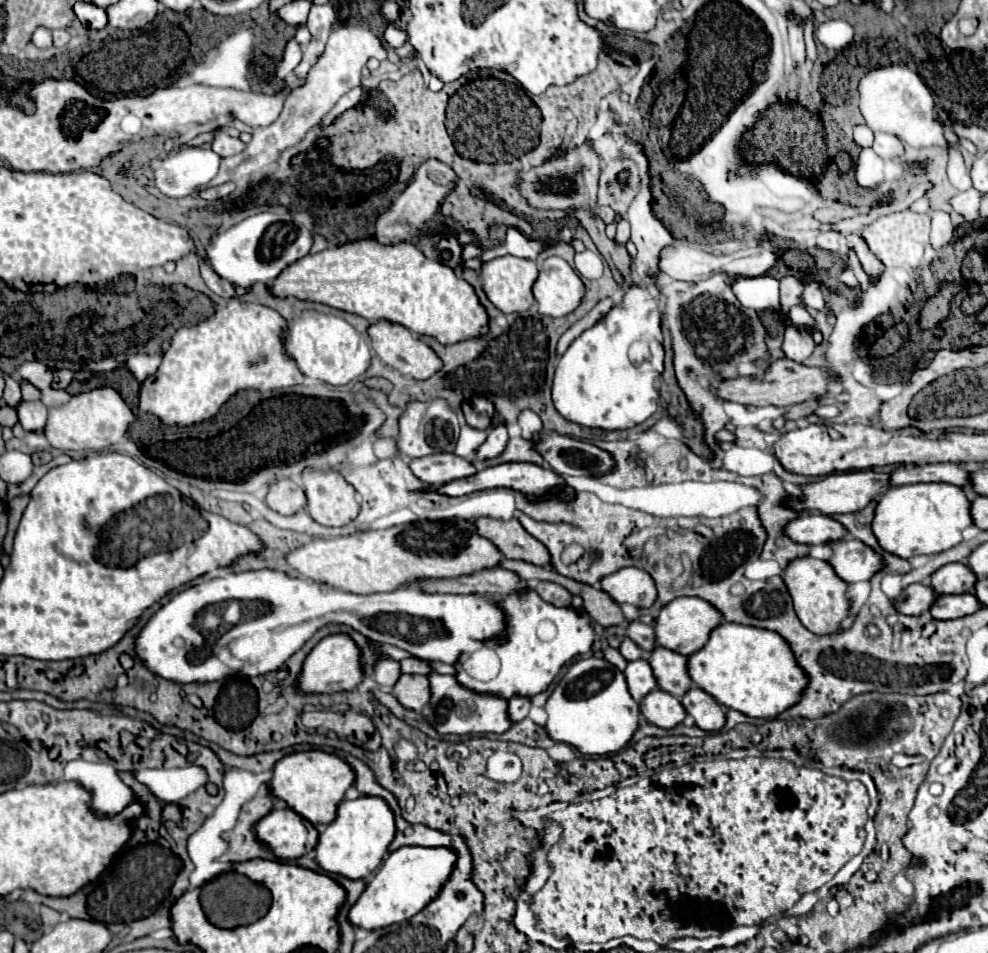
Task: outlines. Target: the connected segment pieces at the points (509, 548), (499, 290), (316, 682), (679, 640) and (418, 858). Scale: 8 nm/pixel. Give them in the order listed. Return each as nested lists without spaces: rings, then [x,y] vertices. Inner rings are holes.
[[[476,519],[478,533],[490,539],[508,559],[528,561],[540,567],[552,567],[550,553],[536,537],[526,533],[518,519],[500,521],[500,519]]]
[[[496,257],[484,263],[480,275],[488,299],[502,313],[520,313],[534,305],[532,285],[538,279],[538,267],[532,259]]]
[[[336,633],[324,637],[306,657],[302,673],[298,677],[298,687],[302,693],[332,693],[332,691],[352,691],[364,677],[360,649],[354,639],[346,633]]]
[[[678,597],[660,611],[656,619],[656,641],[666,649],[672,649],[682,655],[690,655],[702,649],[702,645],[706,645],[710,633],[722,621],[724,621],[722,613],[718,613],[718,609],[714,609],[714,605],[710,605],[708,601],[700,597]]]
[[[408,845],[390,853],[380,867],[380,873],[368,883],[358,903],[350,909],[350,921],[362,929],[382,929],[392,923],[410,919],[422,911],[448,881],[458,855],[450,847],[420,847]]]

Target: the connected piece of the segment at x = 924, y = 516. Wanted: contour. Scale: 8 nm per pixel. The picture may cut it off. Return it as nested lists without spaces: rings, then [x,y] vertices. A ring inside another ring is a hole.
[[[914,483],[902,489],[888,489],[876,507],[872,523],[882,549],[910,559],[916,555],[940,553],[962,541],[962,531],[972,525],[970,499],[962,487],[946,483]]]

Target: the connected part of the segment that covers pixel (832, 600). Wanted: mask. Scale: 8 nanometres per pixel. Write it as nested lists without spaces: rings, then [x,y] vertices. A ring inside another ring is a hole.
[[[800,557],[800,559],[790,561],[790,565],[782,573],[782,577],[784,577],[784,583],[786,583],[790,595],[792,595],[794,611],[808,631],[812,631],[816,635],[830,635],[830,633],[840,631],[842,621],[846,617],[850,617],[852,603],[846,597],[848,583],[842,581],[834,573],[832,565],[828,565],[826,561],[812,559],[812,557]]]

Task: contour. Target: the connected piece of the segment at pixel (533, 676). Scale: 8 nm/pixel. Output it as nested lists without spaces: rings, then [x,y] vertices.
[[[532,589],[524,591],[522,597],[510,595],[504,601],[500,601],[502,609],[508,615],[508,643],[498,645],[496,641],[490,641],[490,647],[500,657],[500,671],[492,681],[478,683],[462,669],[462,659],[456,663],[458,669],[458,681],[474,689],[478,693],[496,693],[502,699],[510,699],[514,695],[534,697],[542,693],[562,671],[566,663],[570,663],[576,655],[582,655],[590,651],[594,643],[594,623],[590,615],[578,613],[572,605],[570,607],[556,607],[552,603],[546,603],[540,599],[540,595]]]

